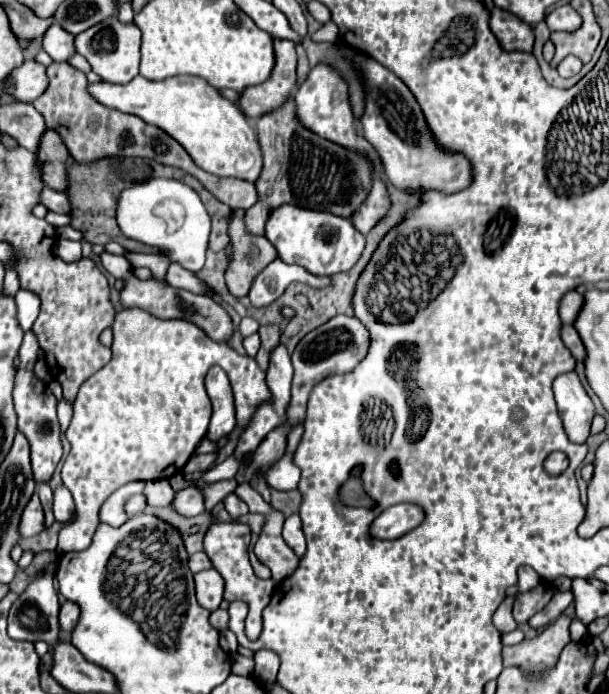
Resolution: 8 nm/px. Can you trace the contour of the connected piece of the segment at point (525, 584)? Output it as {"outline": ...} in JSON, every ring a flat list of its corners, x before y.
{"outline":[[520,567,518,571,518,593,530,591,536,585,540,585,540,577,532,567]]}

